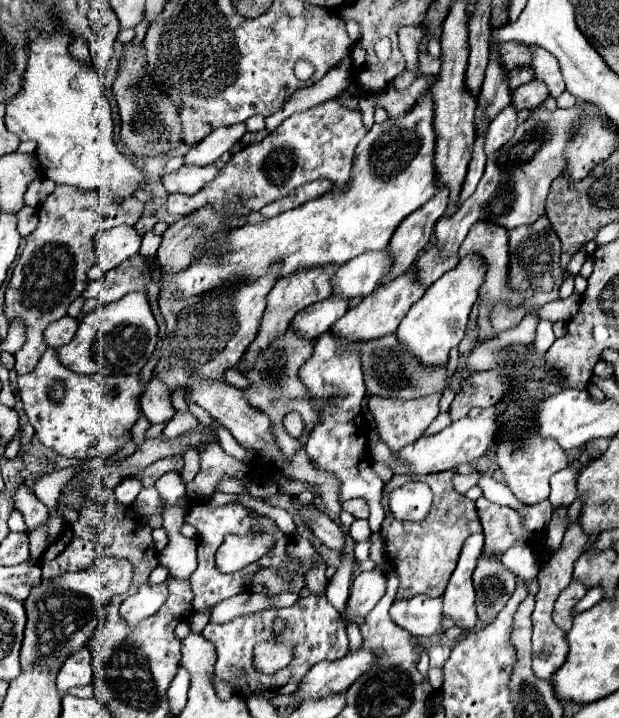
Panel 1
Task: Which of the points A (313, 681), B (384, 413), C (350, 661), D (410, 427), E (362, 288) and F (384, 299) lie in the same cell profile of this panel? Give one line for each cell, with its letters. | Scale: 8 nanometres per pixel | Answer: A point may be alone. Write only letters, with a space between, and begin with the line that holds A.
A C
B D
E
F

